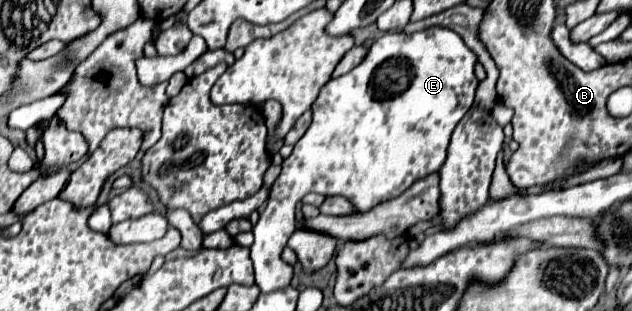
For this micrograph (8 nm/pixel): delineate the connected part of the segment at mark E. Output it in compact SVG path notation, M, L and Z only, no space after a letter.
M428 28L416 34L388 32L374 42L360 66L336 80L330 80L320 90L320 96L312 104L312 124L296 142L296 152L292 150L292 154L282 162L282 172L270 190L268 204L254 226L250 258L254 262L256 286L260 292L274 292L276 288L286 288L292 282L294 270L290 264L280 260L280 254L290 234L296 230L294 206L308 192L324 196L340 194L348 198L356 210L366 212L384 200L400 196L412 186L412 182L440 170L446 160L450 134L474 102L478 86L474 64L476 54L456 32L450 32L450 28Z

